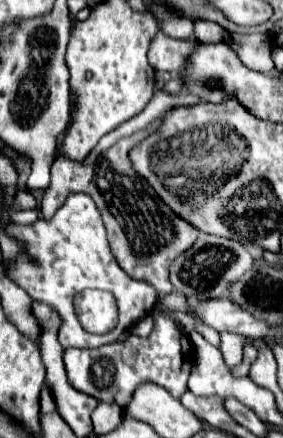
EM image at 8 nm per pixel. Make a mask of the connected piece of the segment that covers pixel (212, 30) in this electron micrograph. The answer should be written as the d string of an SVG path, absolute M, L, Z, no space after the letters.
M195 20L195 36L201 42L219 42L223 34L223 28L219 24L213 22L205 22L205 20Z

